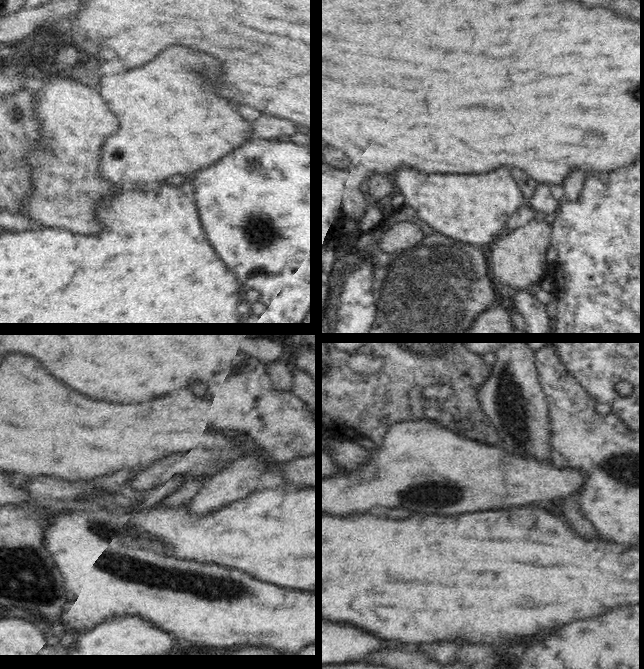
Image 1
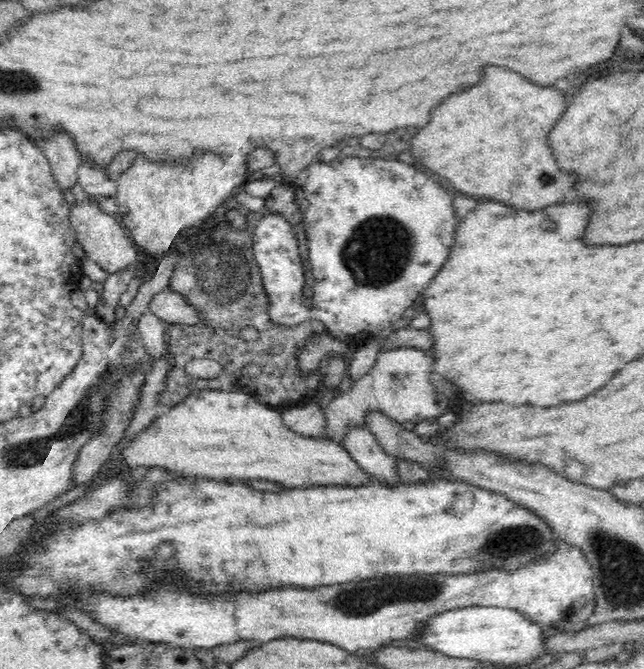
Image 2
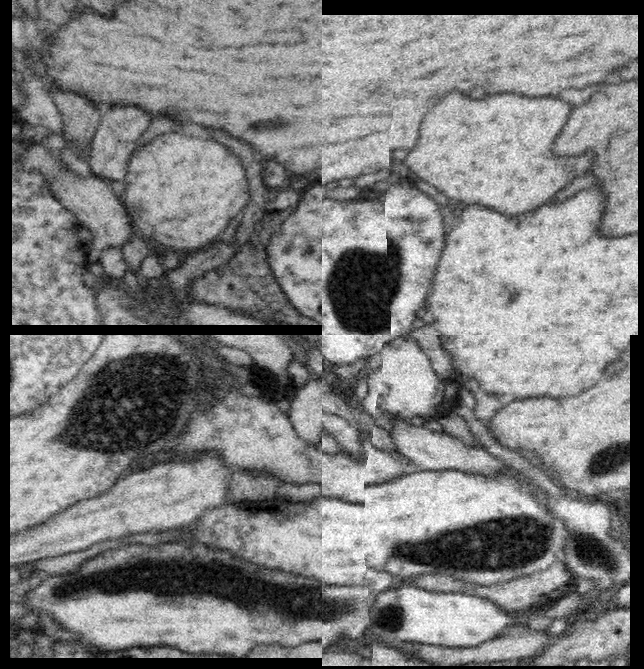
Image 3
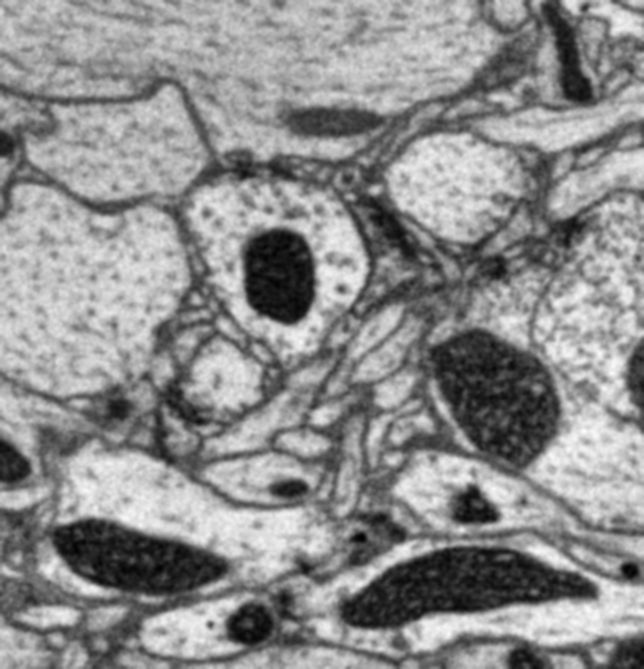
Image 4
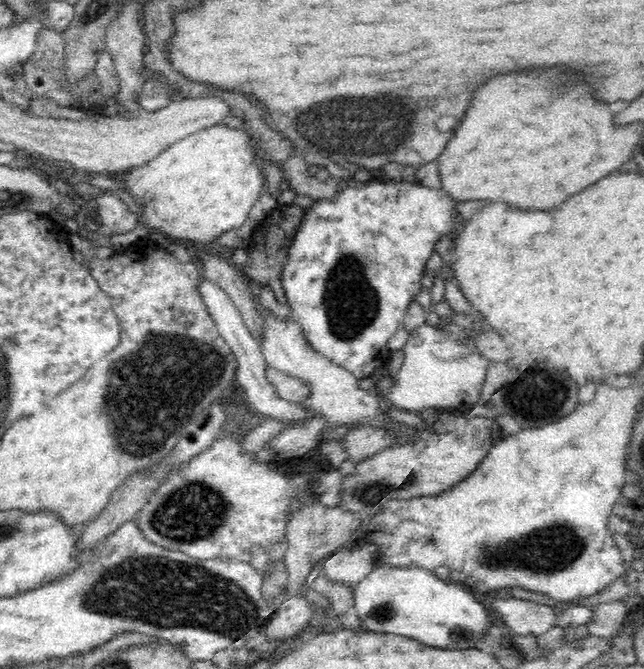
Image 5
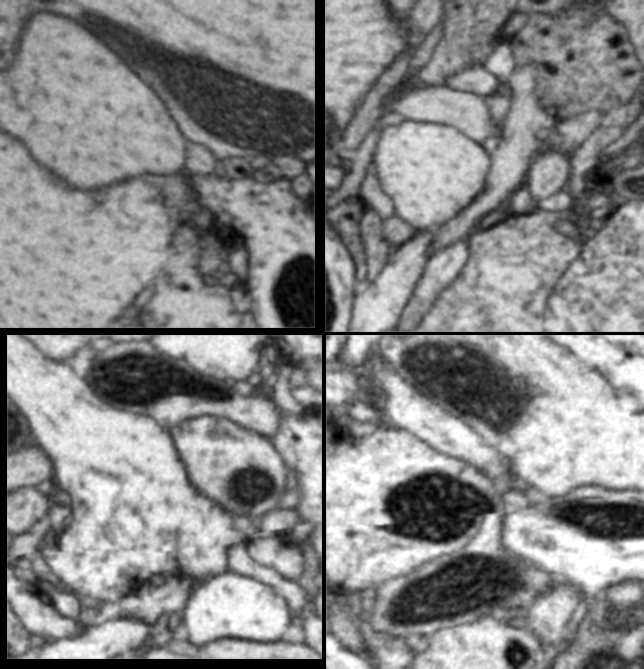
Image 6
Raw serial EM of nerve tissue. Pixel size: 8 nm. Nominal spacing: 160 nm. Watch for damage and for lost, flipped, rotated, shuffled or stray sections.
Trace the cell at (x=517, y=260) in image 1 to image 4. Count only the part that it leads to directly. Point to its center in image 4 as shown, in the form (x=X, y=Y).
(x=643, y=169)

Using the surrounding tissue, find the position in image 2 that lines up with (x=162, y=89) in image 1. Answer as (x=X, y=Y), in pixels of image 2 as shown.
(x=481, y=107)

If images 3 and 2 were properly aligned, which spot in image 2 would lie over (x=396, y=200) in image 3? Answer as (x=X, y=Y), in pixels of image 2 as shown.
(x=411, y=184)

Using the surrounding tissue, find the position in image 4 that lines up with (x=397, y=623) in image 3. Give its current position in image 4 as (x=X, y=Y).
(x=230, y=638)

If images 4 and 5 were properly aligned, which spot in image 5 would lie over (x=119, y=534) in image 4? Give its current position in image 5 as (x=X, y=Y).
(x=534, y=529)

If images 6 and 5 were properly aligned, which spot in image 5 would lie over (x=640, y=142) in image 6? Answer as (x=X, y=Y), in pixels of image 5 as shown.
(x=16, y=152)

